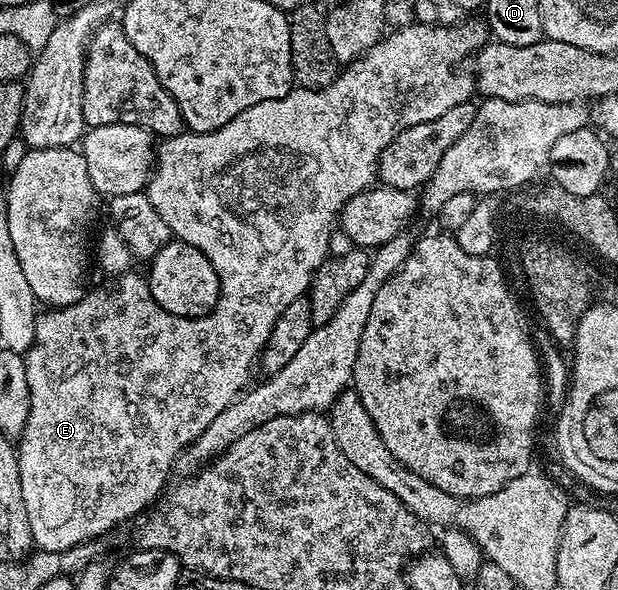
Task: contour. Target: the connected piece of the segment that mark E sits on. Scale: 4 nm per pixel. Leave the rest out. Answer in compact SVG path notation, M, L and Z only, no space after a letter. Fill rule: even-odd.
M465 19L460 24L450 26L412 23L401 28L394 28L391 32L393 33L387 34L382 41L375 42L362 57L360 54L352 63L346 64L338 72L336 79L327 87L322 89L294 88L286 97L255 103L251 107L247 107L247 111L243 111L238 117L231 119L215 131L210 133L182 131L177 136L168 138L162 144L165 146L161 149L161 166L158 169L156 166L155 172L147 182L147 196L149 202L155 207L155 211L159 211L159 215L163 215L163 219L169 225L170 234L179 235L180 240L193 245L199 251L203 251L207 255L211 267L215 267L221 280L221 298L207 316L184 317L182 321L173 321L175 315L170 315L170 317L165 317L165 321L153 321L153 313L145 313L145 305L141 305L141 301L129 301L129 293L117 293L117 297L113 297L109 291L86 292L75 303L46 308L38 316L35 323L35 341L28 353L24 354L25 366L27 367L27 387L31 391L31 407L27 415L27 423L19 438L19 448L16 450L23 487L23 500L27 505L27 516L30 519L31 531L33 532L33 544L37 549L67 551L67 547L75 547L84 541L112 534L112 529L120 521L125 521L128 517L133 516L136 518L150 508L151 502L154 502L162 490L166 488L165 479L169 472L171 474L174 472L177 456L184 453L193 444L195 438L203 435L203 431L209 426L211 419L215 419L215 415L222 413L232 401L237 400L242 390L250 384L249 372L252 371L253 365L255 369L258 364L261 350L265 348L267 339L271 335L271 327L275 327L275 319L279 319L283 307L287 307L287 303L295 303L295 299L306 296L309 286L313 283L314 273L331 253L329 240L333 237L333 229L335 233L339 225L339 215L331 215L331 213L340 214L346 201L374 184L377 177L377 161L381 157L381 152L389 146L391 139L399 130L415 127L415 123L439 119L439 115L443 115L443 111L451 111L451 107L468 101L474 96L472 94L475 93L474 74L472 72L460 73L459 70L453 69L453 65L459 64L464 57L470 56L469 58L472 58L478 50L487 44L487 25L484 20L468 21ZM259 144L289 145L290 148L294 148L300 153L311 155L319 167L317 179L328 203L327 208L323 209L319 215L313 215L315 211L309 211L309 215L305 215L305 217L301 215L301 219L295 223L293 235L289 235L285 249L275 253L275 255L267 255L263 251L263 247L259 247L259 243L253 241L255 233L251 229L243 229L243 225L237 225L237 221L245 221L245 201L253 201L253 197L257 197L257 161L261 161L261 157L253 157L252 147Z

